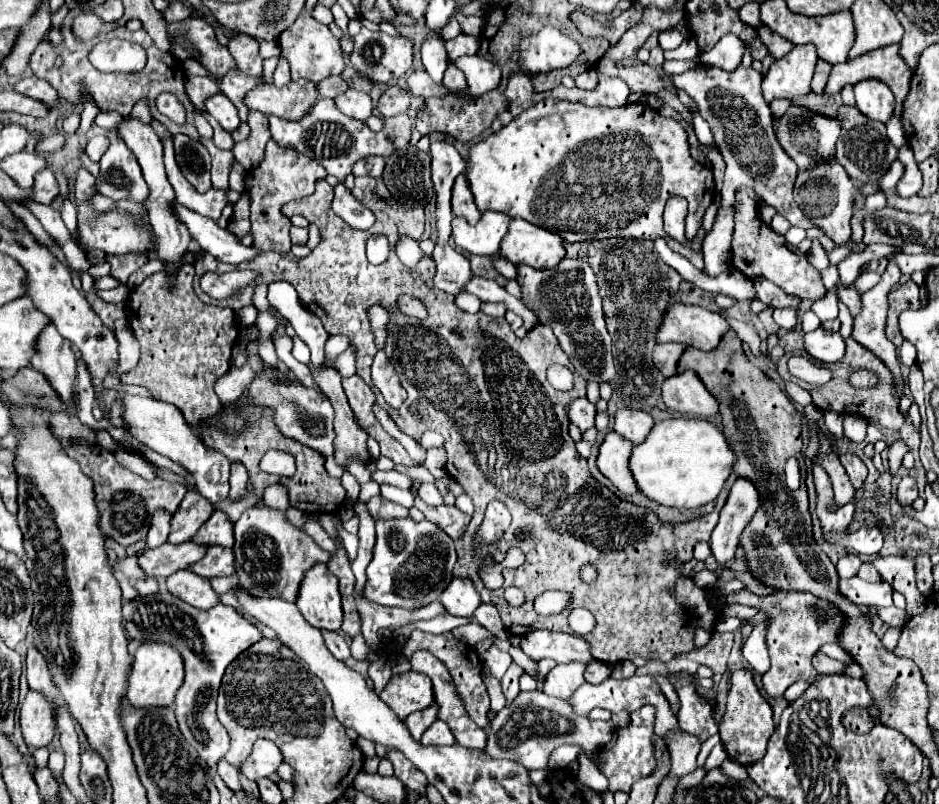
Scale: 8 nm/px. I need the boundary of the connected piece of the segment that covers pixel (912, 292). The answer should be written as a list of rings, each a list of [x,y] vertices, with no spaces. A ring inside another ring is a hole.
[[[907,280],[907,284],[899,286],[895,292],[889,292],[889,324],[887,324],[887,336],[891,342],[901,336],[897,328],[897,316],[903,308],[921,308],[921,286],[917,286],[913,280]]]

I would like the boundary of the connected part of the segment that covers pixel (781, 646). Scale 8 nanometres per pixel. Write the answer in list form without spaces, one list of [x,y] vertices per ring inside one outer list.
[[[739,590],[726,596],[727,604],[739,603],[767,610],[771,624],[767,628],[767,648],[771,658],[771,668],[763,676],[763,688],[769,696],[781,696],[797,680],[815,680],[819,672],[811,664],[811,658],[823,644],[837,644],[839,632],[847,624],[847,618],[829,600],[817,598],[809,592],[773,592],[767,596],[751,594],[749,590]]]

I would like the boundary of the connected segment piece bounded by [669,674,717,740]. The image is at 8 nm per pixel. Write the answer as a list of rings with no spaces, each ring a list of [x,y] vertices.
[[[669,674],[669,680],[681,698],[681,710],[677,714],[679,726],[685,732],[693,732],[701,736],[701,740],[707,740],[709,736],[713,736],[717,732],[717,726],[711,714],[711,706],[705,704],[705,700],[697,694],[697,686],[691,682],[675,682],[671,674]]]

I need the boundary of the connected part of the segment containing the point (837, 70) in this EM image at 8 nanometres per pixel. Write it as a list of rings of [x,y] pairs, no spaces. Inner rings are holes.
[[[889,44],[889,46],[883,46],[883,48],[877,48],[873,52],[867,52],[867,54],[861,54],[853,60],[847,60],[843,64],[837,64],[833,66],[831,70],[831,76],[829,76],[829,82],[825,86],[825,92],[827,94],[835,94],[835,92],[841,92],[841,88],[845,84],[857,84],[865,78],[877,78],[877,80],[883,80],[885,84],[889,84],[889,88],[893,90],[895,98],[897,98],[897,110],[895,114],[901,114],[901,106],[903,106],[903,100],[907,96],[907,90],[909,90],[909,80],[911,80],[911,68],[907,66],[907,62],[901,58],[899,54],[901,50],[901,44]]]

